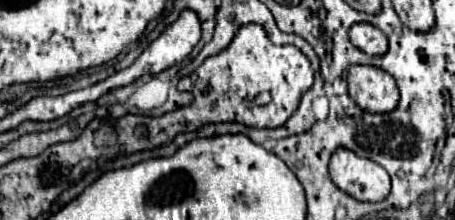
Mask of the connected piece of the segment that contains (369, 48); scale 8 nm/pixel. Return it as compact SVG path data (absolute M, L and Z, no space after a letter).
M358 23L350 29L350 41L366 55L384 55L388 51L386 35L370 23Z

